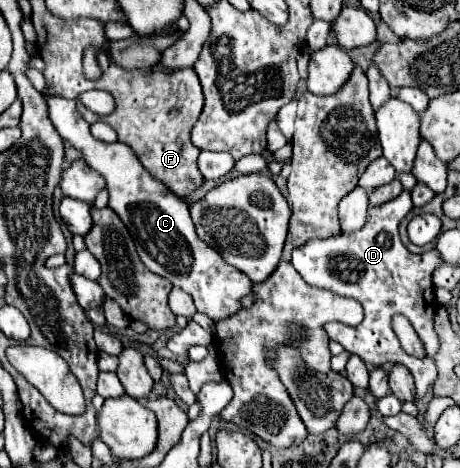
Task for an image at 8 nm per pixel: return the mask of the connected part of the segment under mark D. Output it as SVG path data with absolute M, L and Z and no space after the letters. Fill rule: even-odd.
M403 191L397 199L383 203L379 207L369 209L367 225L355 233L341 233L329 239L313 239L303 247L293 249L293 267L297 273L315 287L331 289L333 293L341 293L345 297L355 297L363 309L365 319L357 327L347 327L343 323L327 323L325 331L331 341L337 341L345 347L345 351L359 355L365 363L403 363L415 377L415 403L419 403L427 391L433 387L437 379L435 355L439 349L439 337L433 329L433 315L437 309L435 287L433 287L433 271L441 265L439 253L433 249L431 253L415 255L405 249L399 239L399 223L411 209L409 191ZM405 315L415 327L417 335L425 343L425 357L411 357L403 351L393 327L391 317Z

